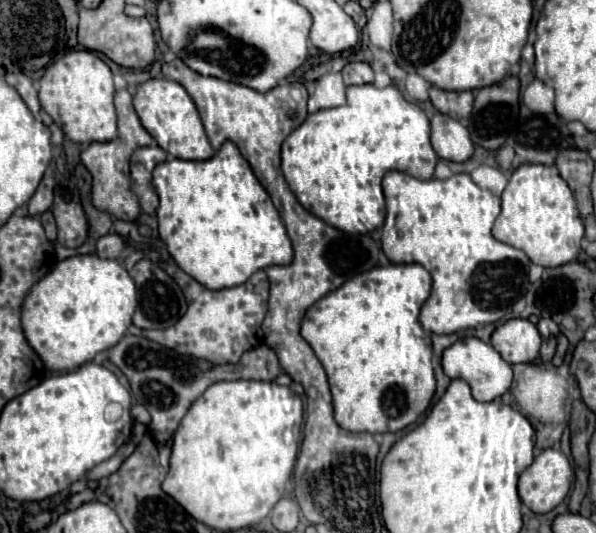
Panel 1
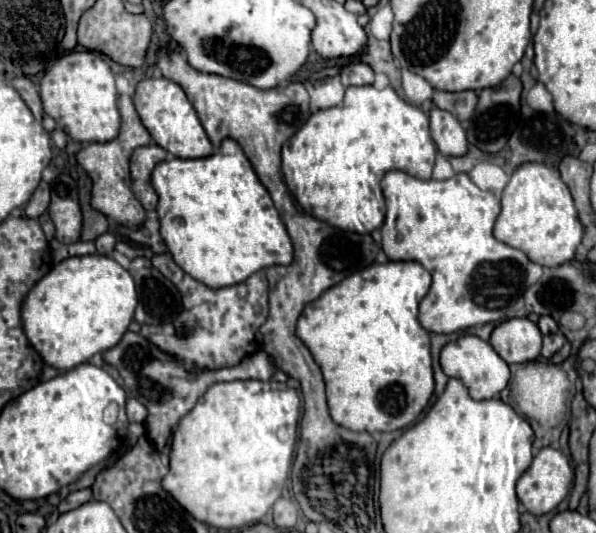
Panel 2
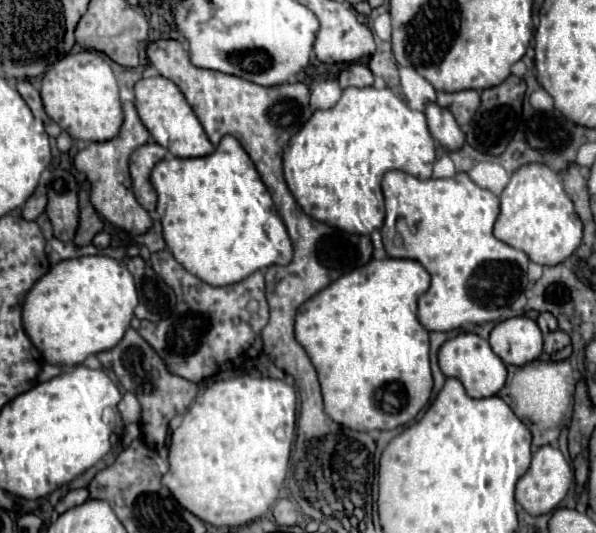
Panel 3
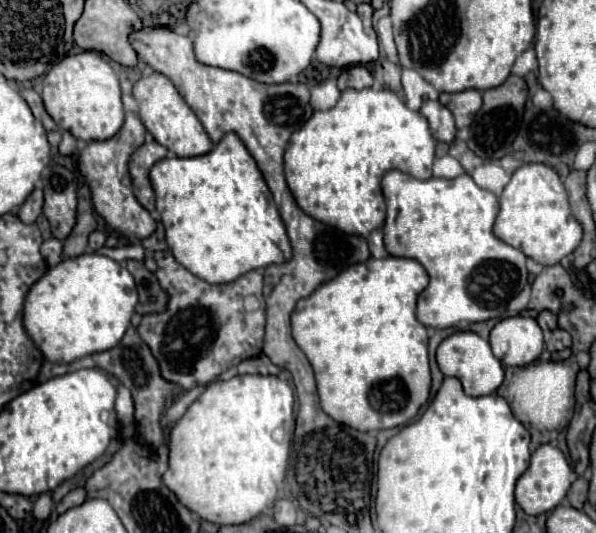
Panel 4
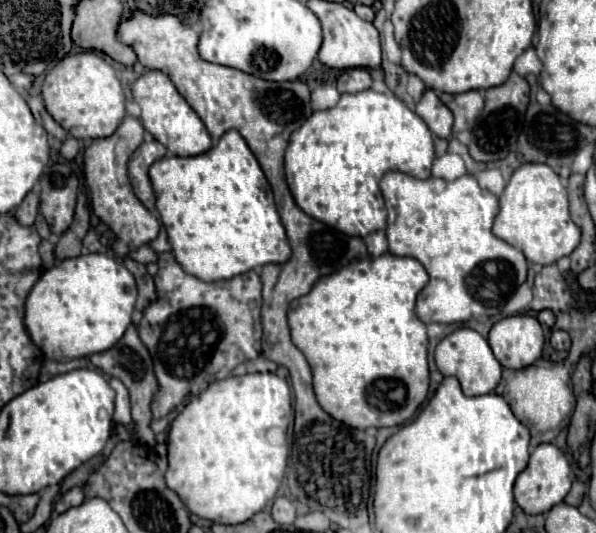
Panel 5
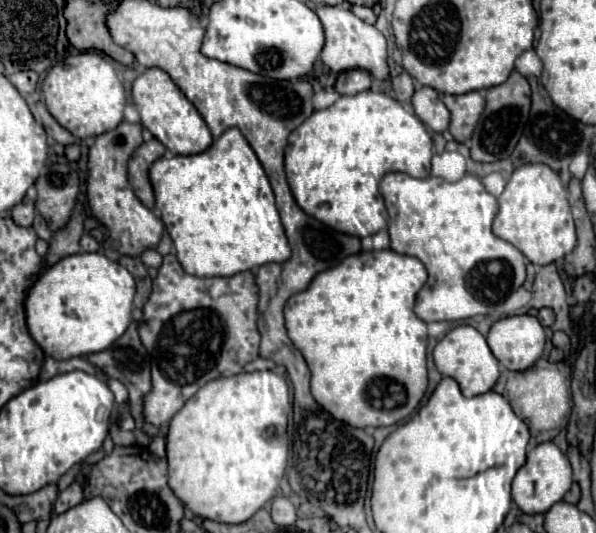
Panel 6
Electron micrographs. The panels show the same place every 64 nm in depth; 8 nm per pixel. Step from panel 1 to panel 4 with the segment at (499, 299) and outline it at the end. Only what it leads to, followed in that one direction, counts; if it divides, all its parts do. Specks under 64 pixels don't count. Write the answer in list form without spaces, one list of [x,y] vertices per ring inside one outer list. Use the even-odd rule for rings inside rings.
[[[390,170],[381,180],[381,188],[386,205],[382,232],[388,254],[418,260],[430,276],[426,294],[418,296],[418,320],[428,328],[450,328],[464,320],[500,318],[508,302],[526,286],[528,270],[524,252],[498,240],[492,232],[498,198],[476,186],[468,174],[454,180],[416,180],[400,170]]]

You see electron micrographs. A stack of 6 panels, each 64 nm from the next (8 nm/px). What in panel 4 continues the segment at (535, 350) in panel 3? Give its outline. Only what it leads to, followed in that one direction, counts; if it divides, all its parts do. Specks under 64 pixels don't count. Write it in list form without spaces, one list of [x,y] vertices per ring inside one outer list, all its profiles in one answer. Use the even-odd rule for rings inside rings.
[[[504,318],[492,328],[490,346],[504,366],[526,366],[544,350],[542,330],[534,318]]]

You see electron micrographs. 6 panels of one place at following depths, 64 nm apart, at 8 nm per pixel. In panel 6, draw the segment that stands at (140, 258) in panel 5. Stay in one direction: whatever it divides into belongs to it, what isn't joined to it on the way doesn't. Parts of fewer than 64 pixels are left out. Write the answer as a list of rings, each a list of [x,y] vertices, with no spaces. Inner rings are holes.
[[[154,248],[144,250],[144,252],[140,254],[140,258],[142,258],[142,262],[144,262],[146,266],[154,266],[154,268],[158,268],[158,266],[162,264],[162,256],[160,256]]]

